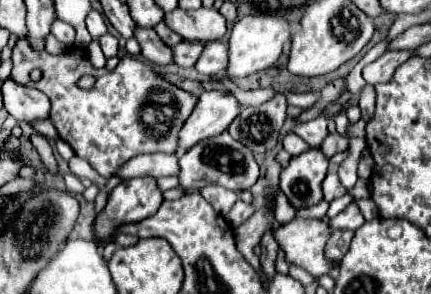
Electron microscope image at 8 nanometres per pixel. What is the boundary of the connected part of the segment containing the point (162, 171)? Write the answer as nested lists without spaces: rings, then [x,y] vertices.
[[[154,152],[154,154],[144,154],[136,156],[134,160],[128,160],[116,176],[122,176],[124,180],[136,178],[136,176],[178,176],[178,154],[164,154],[164,152]]]

